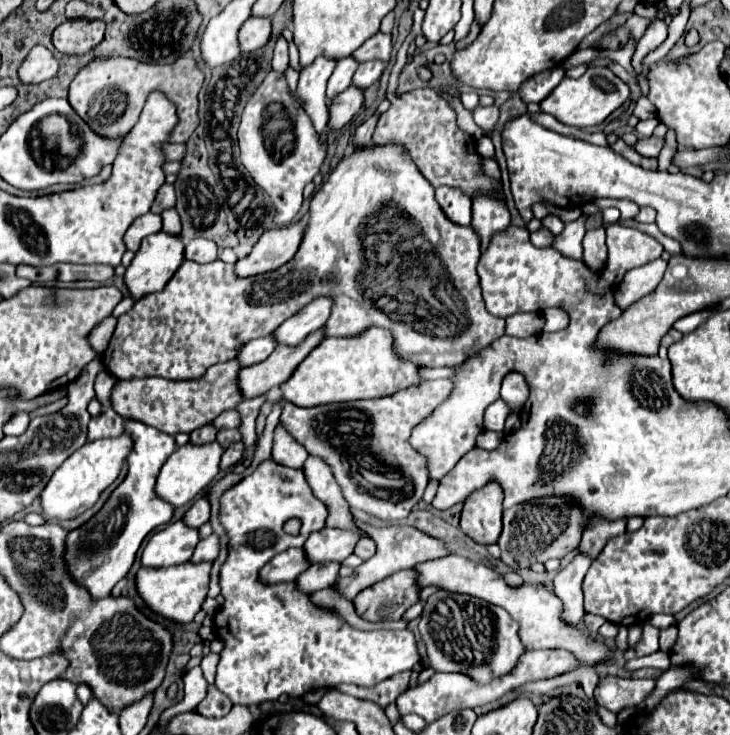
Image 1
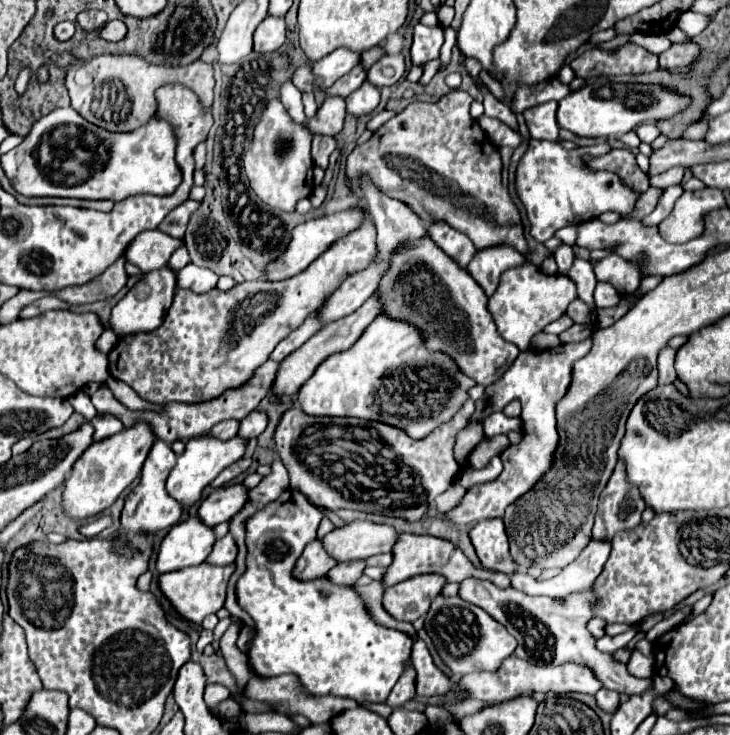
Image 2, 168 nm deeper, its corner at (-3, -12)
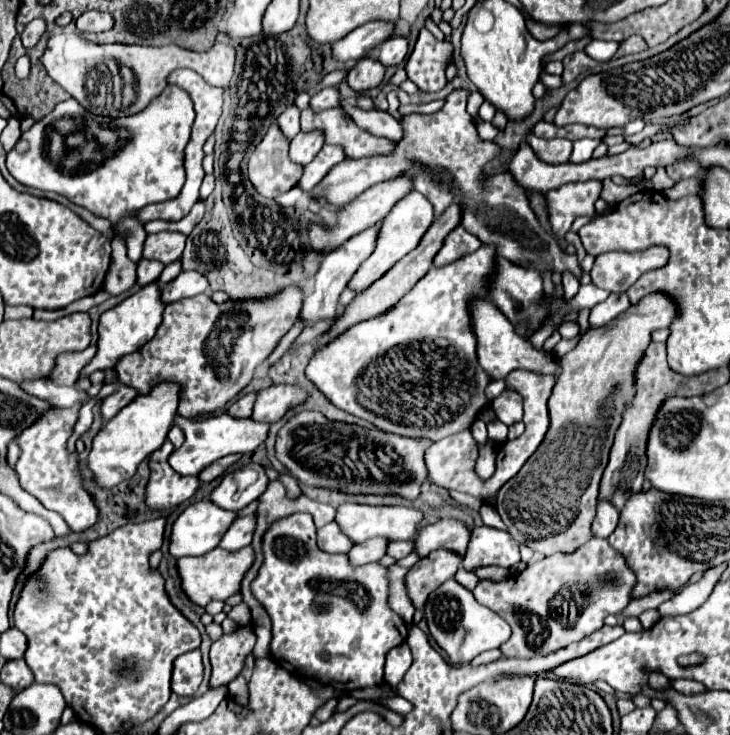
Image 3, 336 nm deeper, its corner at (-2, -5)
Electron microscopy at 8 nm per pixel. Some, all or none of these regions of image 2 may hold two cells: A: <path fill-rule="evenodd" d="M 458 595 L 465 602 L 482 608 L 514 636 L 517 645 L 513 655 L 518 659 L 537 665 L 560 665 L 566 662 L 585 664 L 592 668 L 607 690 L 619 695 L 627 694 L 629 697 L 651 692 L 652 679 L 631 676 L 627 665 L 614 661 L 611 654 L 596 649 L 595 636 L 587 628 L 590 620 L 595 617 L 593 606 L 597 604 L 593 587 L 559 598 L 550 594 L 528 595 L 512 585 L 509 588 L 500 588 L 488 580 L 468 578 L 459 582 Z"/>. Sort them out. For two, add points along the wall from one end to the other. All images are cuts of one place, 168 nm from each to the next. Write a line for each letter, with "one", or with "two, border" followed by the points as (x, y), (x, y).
A: one

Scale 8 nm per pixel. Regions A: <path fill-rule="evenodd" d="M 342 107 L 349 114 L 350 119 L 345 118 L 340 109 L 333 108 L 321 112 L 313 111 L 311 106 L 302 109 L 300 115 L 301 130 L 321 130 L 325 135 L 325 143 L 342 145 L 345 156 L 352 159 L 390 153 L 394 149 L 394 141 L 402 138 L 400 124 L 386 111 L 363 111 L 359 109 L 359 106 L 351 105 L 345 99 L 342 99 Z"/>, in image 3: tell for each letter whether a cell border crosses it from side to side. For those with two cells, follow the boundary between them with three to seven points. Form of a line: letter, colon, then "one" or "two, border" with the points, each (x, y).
A: two, border (350, 119), (367, 132), (389, 137), (393, 141)

